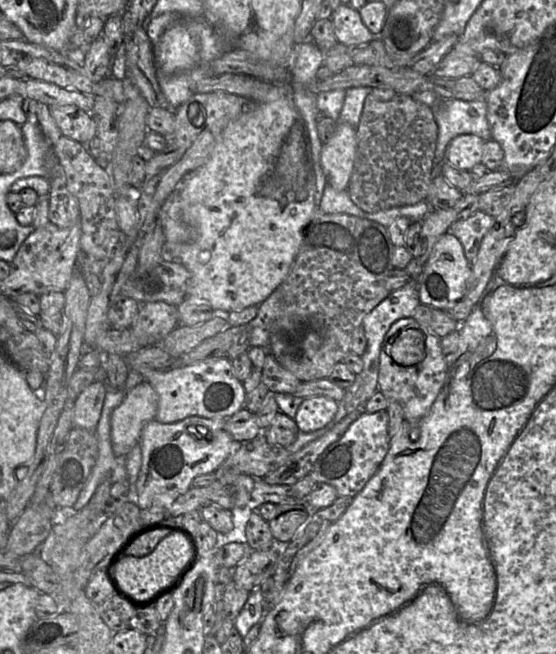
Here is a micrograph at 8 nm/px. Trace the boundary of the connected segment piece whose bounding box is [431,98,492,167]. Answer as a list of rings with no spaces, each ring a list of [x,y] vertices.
[[[441,99],[431,108],[438,128],[434,167],[436,164],[441,166],[446,162],[447,146],[459,135],[473,134],[485,142],[492,140],[485,99],[476,101]]]

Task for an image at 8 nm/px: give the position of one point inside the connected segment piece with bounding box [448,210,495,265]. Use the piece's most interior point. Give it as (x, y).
(470, 232)

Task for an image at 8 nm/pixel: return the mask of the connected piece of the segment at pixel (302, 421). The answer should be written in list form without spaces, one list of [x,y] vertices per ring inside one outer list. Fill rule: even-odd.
[[[325,396],[304,398],[294,421],[299,431],[313,432],[325,427],[334,418],[338,410],[338,402]]]

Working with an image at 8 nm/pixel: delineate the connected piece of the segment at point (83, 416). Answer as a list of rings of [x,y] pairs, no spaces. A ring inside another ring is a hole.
[[[95,381],[75,399],[72,427],[96,431],[105,398],[106,385]]]

